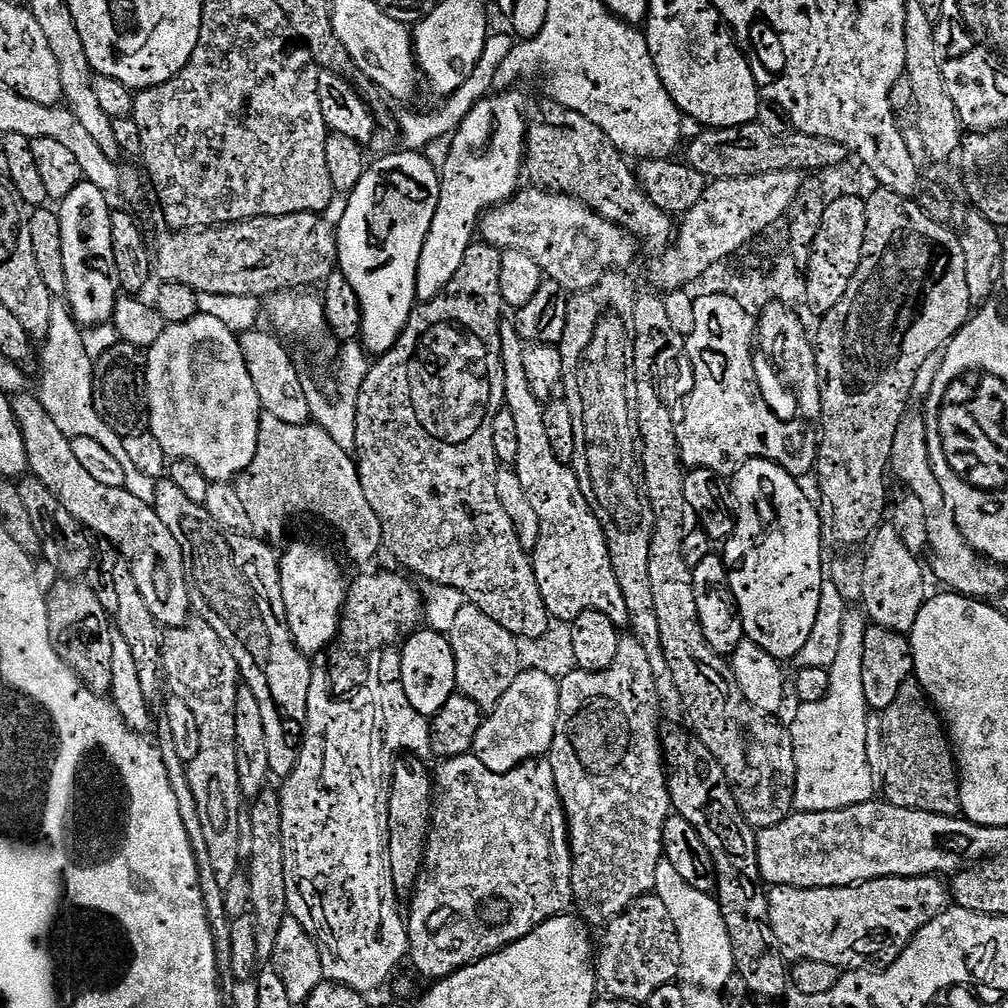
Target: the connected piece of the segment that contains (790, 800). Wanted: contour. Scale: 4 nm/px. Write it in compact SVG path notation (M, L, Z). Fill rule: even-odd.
M706 646L706 650L665 650L662 660L668 663L668 672L672 675L672 684L684 703L686 720L697 740L706 746L708 756L720 763L724 771L723 779L732 784L732 793L740 807L744 820L753 829L776 829L794 811L794 790L796 789L796 766L792 734L771 715L759 712L748 703L738 686L731 663Z

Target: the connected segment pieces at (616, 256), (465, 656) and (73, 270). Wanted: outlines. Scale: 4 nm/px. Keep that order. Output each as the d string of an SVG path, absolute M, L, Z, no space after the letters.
M535 186L526 188L484 213L478 229L483 243L509 252L530 254L547 279L558 282L572 294L594 287L605 276L627 269L624 268L627 264L635 262L638 241L625 228L602 218L573 196Z
M469 602L458 610L458 618L454 618L454 626L446 635L454 650L459 695L473 700L485 713L493 712L502 694L510 690L510 682L522 670L517 638Z
M81 182L78 186L74 186L74 190L70 190L70 194L66 194L66 198L59 201L60 208L60 260L64 263L64 288L68 291L67 307L70 309L75 321L81 326L87 324L104 324L116 312L116 295L121 295L120 275L118 274L118 266L114 262L114 246L112 245L112 213L113 209L108 208L109 197L98 186Z

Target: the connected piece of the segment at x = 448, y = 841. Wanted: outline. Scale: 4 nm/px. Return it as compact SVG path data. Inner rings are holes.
M475 754L466 756L449 756L437 768L434 768L434 807L432 809L432 827L428 830L428 845L424 851L424 868L416 883L416 890L412 894L410 907L406 912L407 931L409 936L408 956L410 963L424 976L429 976L429 981L435 982L451 976L460 968L465 968L475 960L489 956L491 952L498 952L507 944L522 939L551 919L550 915L550 888L548 876L542 876L542 860L540 860L540 842L550 842L550 834L568 834L568 815L564 813L564 802L560 799L560 789L556 772L552 769L551 759L537 758L527 760L509 772L495 772L486 770L482 762L478 762Z

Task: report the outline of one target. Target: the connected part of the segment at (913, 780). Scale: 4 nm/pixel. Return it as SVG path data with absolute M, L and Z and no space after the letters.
M914 678L907 680L902 690L898 690L898 698L890 702L879 720L880 740L884 743L883 799L894 806L915 808L918 812L959 817L962 812L962 772L956 769L956 756L944 733L945 721L928 699L924 687Z

